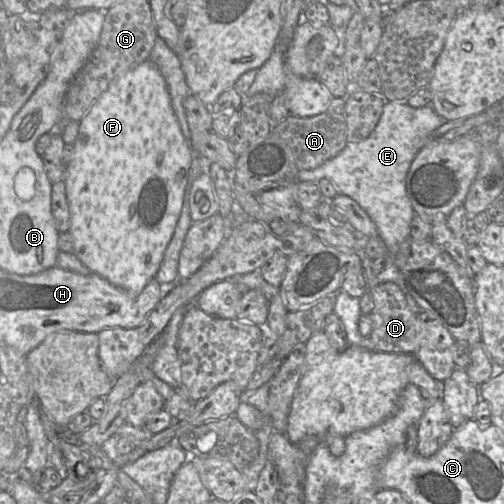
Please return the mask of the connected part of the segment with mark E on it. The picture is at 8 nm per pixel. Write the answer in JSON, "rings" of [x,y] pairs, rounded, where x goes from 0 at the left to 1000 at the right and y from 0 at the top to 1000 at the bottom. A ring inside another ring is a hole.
{"rings":[[[776,200],[762,208],[758,228],[738,264],[714,282],[692,282],[665,312],[619,337],[591,341],[587,359],[611,359],[629,365],[637,355],[653,357],[671,385],[698,393],[744,442],[750,466],[768,490],[762,512],[762,534],[740,546],[740,516],[716,514],[730,575],[736,569],[780,560],[804,587],[812,613],[823,627],[845,619],[829,607],[806,567],[802,550],[784,526],[782,510],[794,486],[812,470],[813,448],[825,429],[808,385],[806,351],[829,300],[849,280],[857,262],[889,242],[857,210],[815,212],[806,200]]]}

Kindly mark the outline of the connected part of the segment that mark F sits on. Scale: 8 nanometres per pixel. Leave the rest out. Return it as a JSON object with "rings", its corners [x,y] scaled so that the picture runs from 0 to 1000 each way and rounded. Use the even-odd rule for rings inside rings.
{"rings":[[[298,119],[224,159],[157,242],[147,312],[133,327],[129,367],[139,417],[145,502],[220,563],[276,583],[308,552],[355,435],[383,298],[343,222],[331,165]]]}

